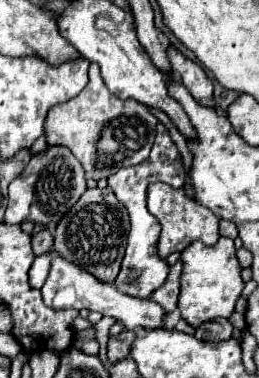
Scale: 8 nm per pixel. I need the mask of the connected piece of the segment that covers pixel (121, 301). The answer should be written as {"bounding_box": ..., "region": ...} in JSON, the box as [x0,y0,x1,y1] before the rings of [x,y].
{"bounding_box":[43,257,165,331],"region":[[[55,257],[53,259],[53,265],[49,269],[49,277],[45,281],[43,301],[51,309],[77,309],[77,311],[89,309],[89,311],[99,311],[101,315],[109,315],[109,317],[117,319],[129,331],[133,331],[135,327],[163,329],[165,311],[163,311],[161,305],[157,305],[151,299],[137,299],[137,297],[129,297],[125,293],[119,293],[113,283],[99,281],[89,271],[81,269],[79,265],[67,261],[63,257]]]}

